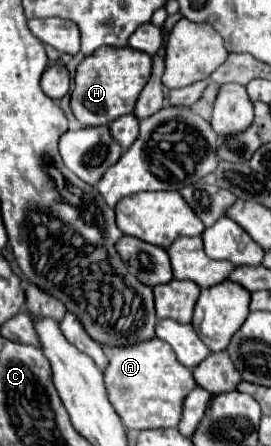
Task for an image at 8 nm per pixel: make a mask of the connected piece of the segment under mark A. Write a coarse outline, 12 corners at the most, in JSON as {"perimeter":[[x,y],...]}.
{"perimeter":[[166,342],[102,346],[124,428],[176,428],[196,386]]}

